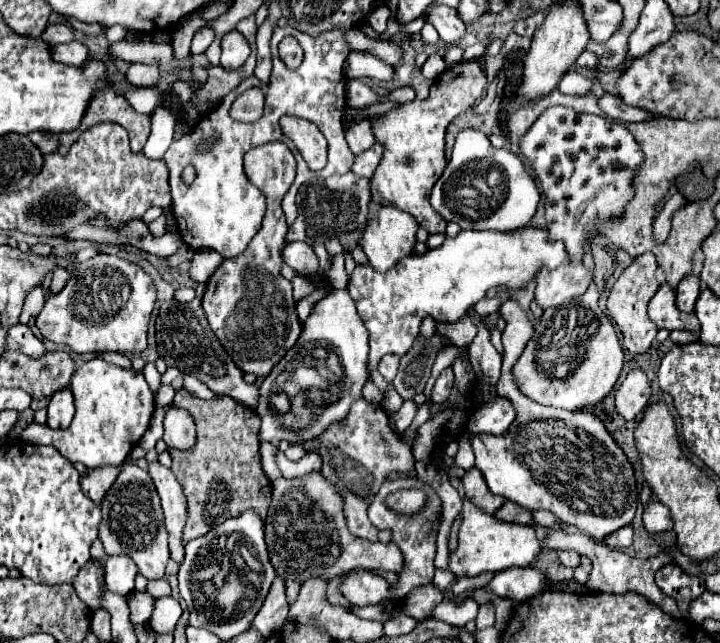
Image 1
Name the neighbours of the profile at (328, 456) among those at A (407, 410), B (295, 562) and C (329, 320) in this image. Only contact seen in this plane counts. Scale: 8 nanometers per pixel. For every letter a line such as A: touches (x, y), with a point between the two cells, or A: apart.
A: touches (391, 428)
B: touches (345, 514)
C: touches (340, 419)

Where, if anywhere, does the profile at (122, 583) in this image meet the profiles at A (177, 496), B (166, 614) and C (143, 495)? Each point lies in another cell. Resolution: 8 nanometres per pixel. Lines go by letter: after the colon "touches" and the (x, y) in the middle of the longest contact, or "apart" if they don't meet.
A: apart
B: apart
C: touches (129, 557)

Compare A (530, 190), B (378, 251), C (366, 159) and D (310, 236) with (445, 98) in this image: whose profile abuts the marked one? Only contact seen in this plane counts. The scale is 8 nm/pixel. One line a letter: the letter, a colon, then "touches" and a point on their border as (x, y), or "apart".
A: touches (430, 195)
B: touches (402, 210)
C: touches (381, 156)
D: touches (370, 190)

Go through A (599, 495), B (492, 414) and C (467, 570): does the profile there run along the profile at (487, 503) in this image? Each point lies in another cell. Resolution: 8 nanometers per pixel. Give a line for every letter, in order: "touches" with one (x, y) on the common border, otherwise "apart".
A: touches (488, 486)
B: apart
C: touches (479, 506)

